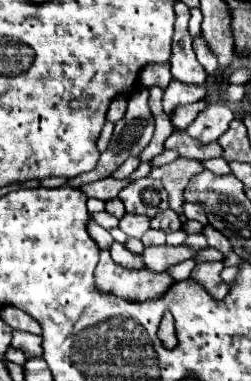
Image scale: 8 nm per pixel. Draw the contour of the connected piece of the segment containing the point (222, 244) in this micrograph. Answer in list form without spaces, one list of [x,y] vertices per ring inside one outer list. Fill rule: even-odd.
[[[208,224],[208,226],[204,228],[204,234],[208,236],[208,246],[212,246],[212,248],[220,250],[224,256],[232,252],[232,244],[230,244],[230,240],[228,240],[222,232],[218,232],[214,226],[210,226],[210,224]]]

